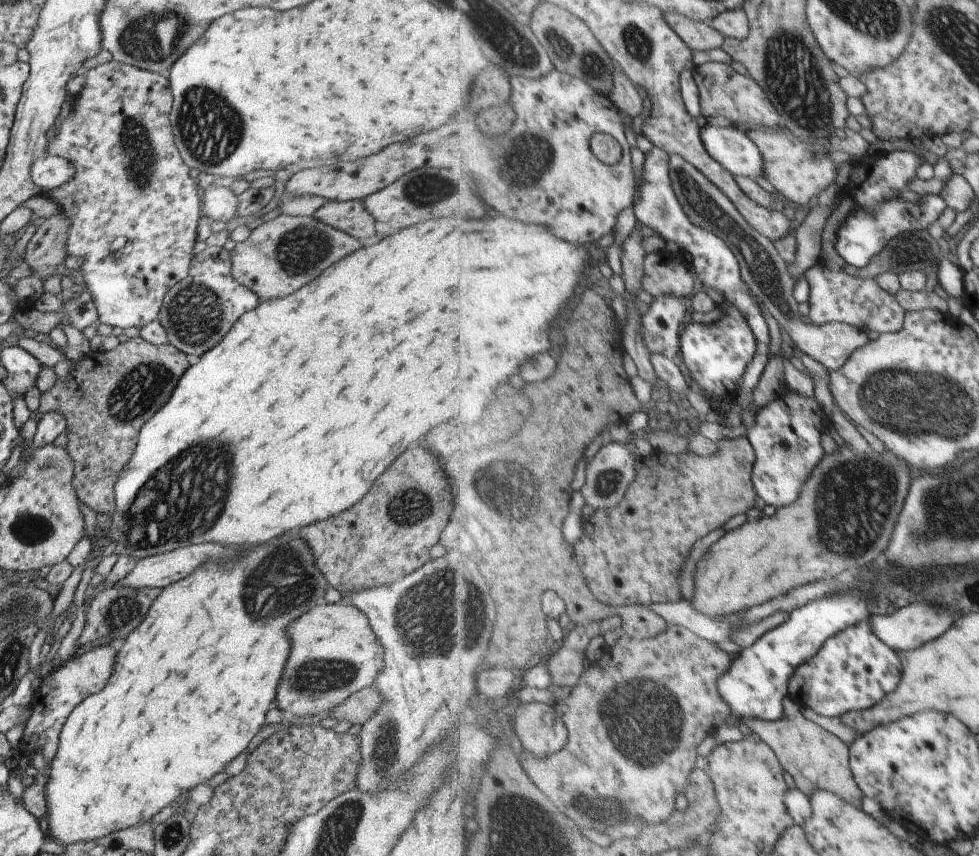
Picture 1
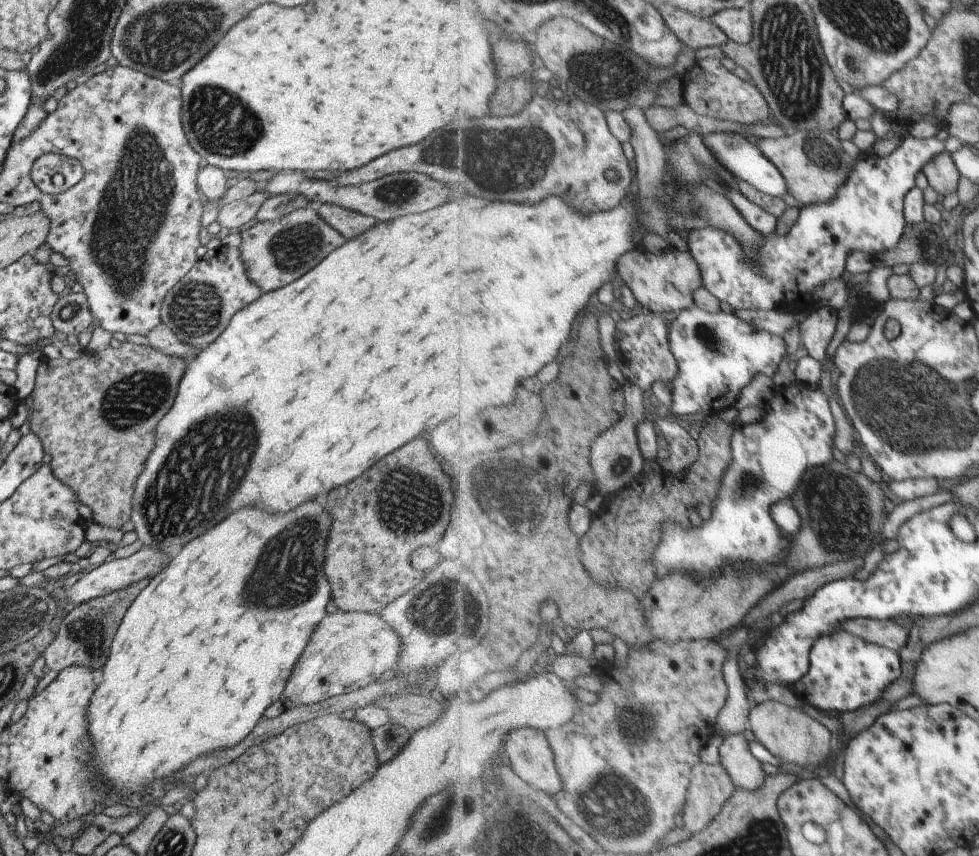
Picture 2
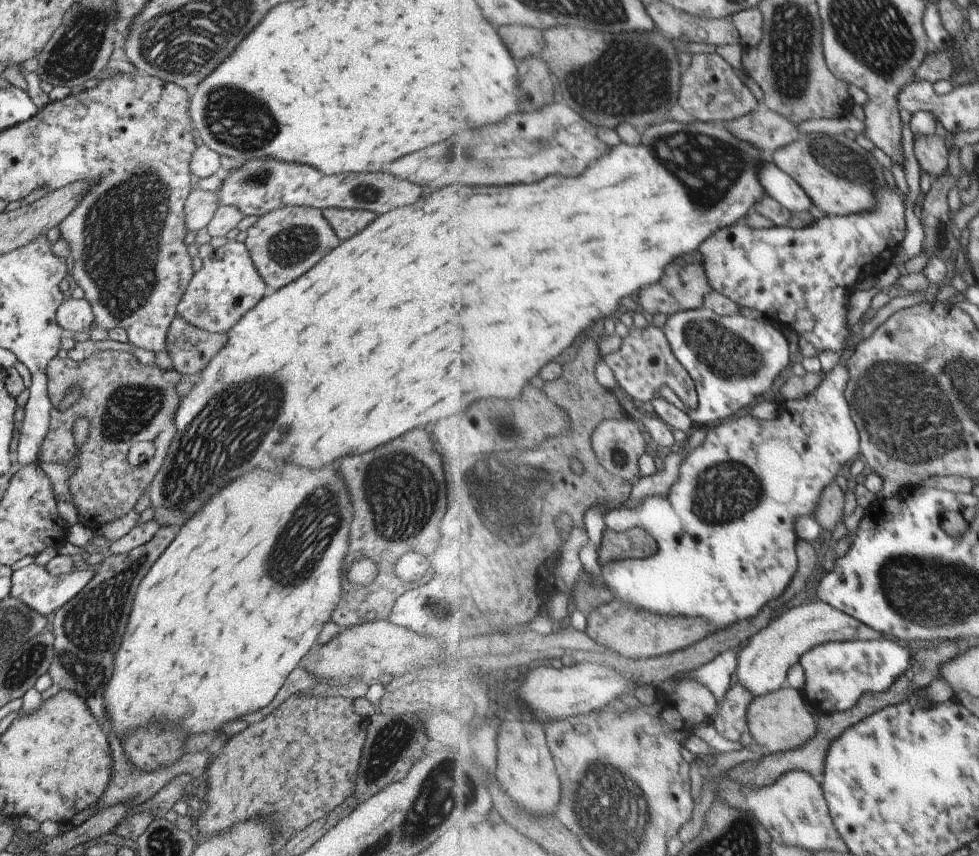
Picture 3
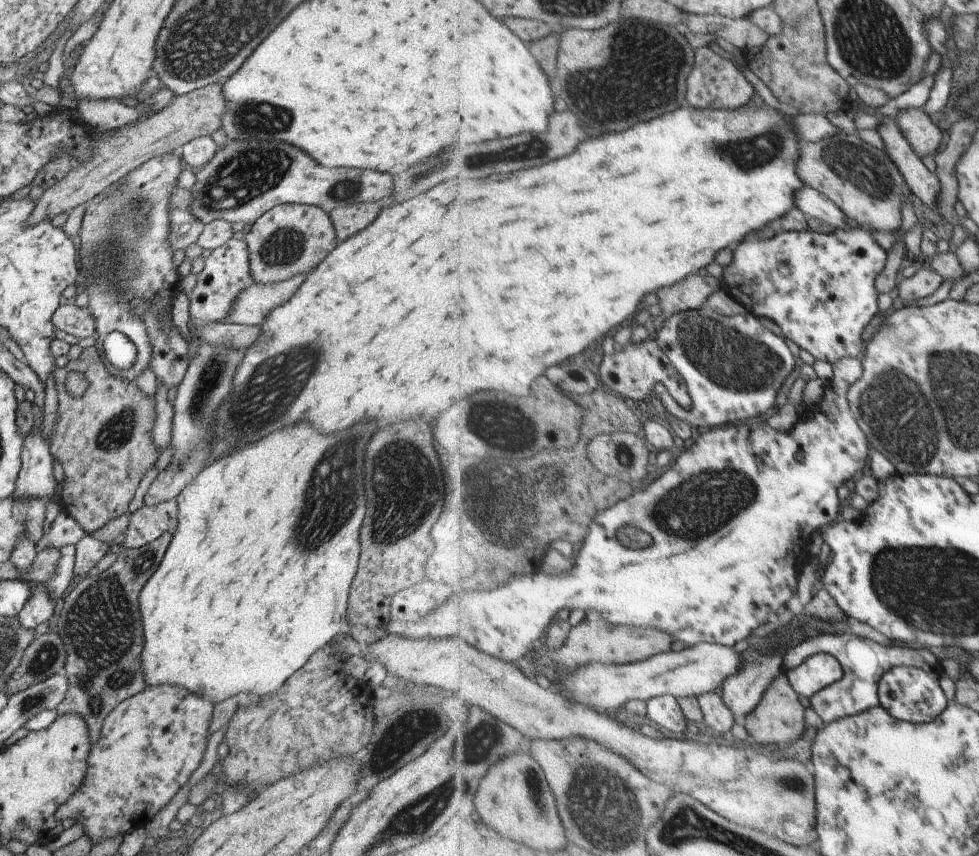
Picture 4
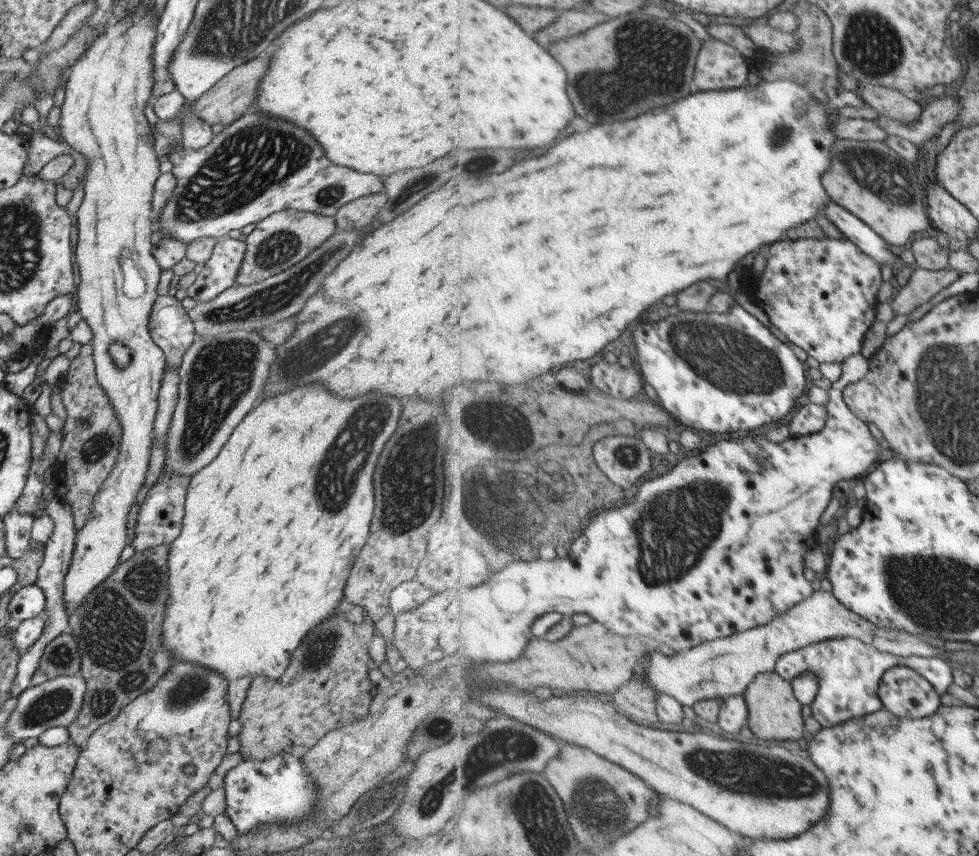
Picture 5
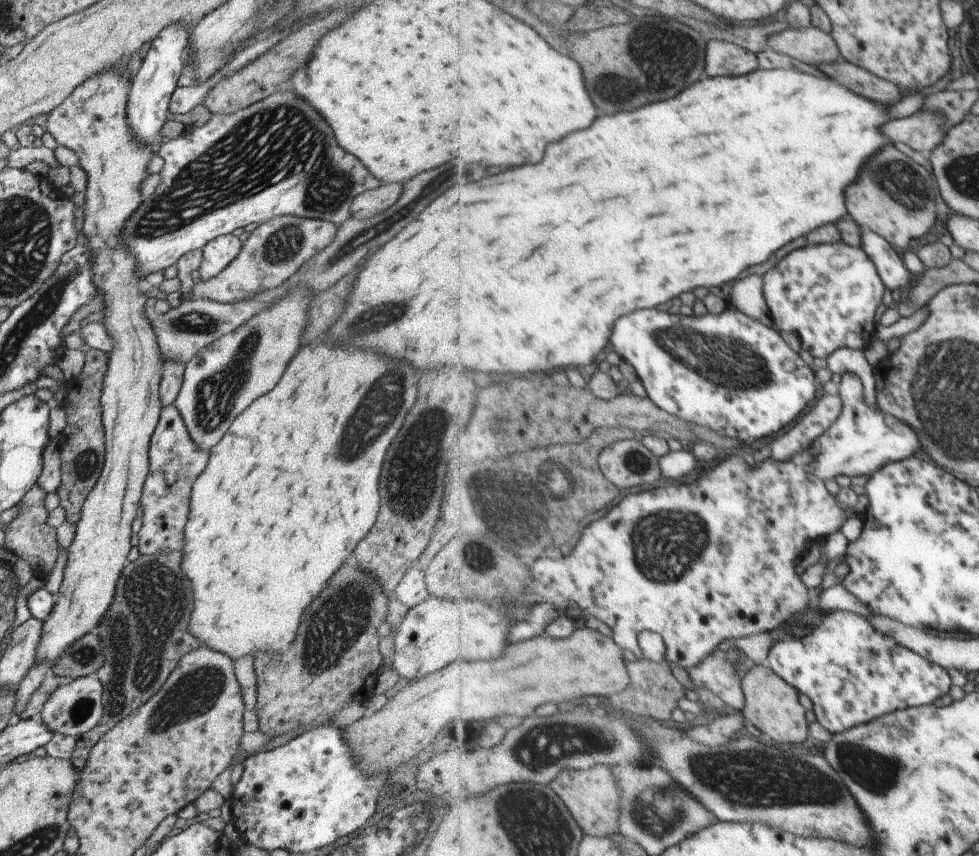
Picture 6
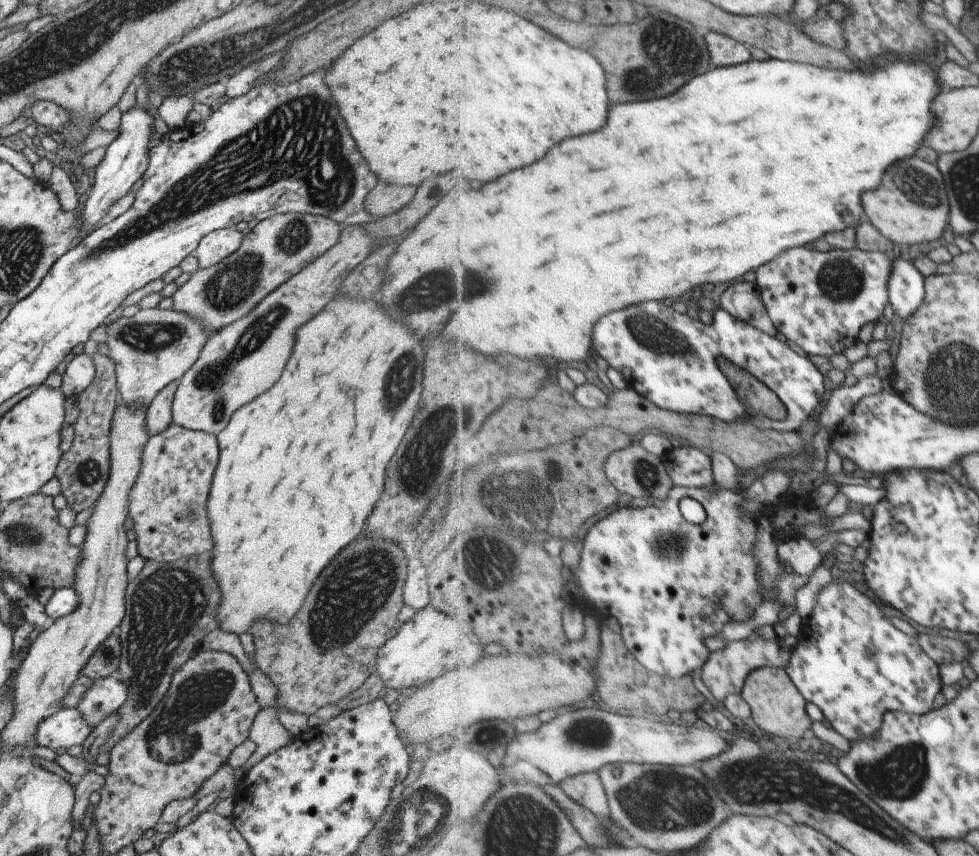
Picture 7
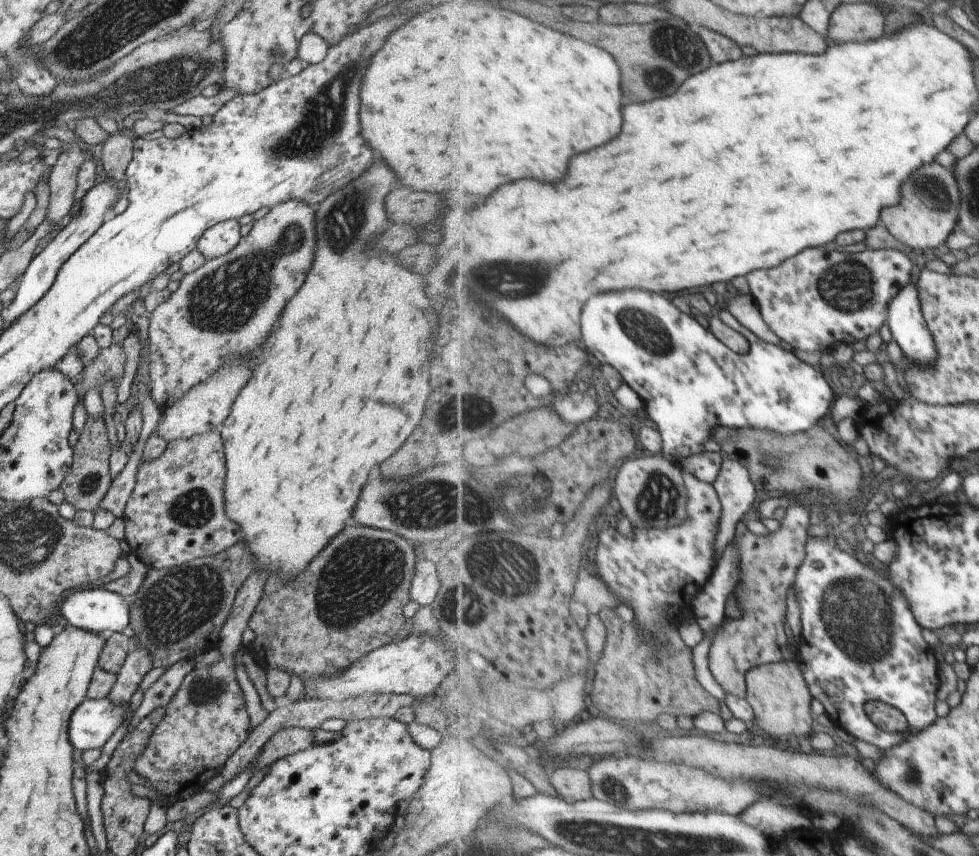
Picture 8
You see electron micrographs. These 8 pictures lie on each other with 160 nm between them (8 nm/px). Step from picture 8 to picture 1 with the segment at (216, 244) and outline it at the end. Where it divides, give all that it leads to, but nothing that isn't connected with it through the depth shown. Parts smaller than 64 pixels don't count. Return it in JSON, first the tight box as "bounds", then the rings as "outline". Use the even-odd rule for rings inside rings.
{"bounds":[158,247,260,360],"outline":[[[207,247],[193,256],[189,273],[164,295],[158,319],[165,328],[169,344],[185,352],[192,360],[200,358],[230,332],[234,323],[260,300],[241,285],[231,273],[231,253],[224,248]]]}

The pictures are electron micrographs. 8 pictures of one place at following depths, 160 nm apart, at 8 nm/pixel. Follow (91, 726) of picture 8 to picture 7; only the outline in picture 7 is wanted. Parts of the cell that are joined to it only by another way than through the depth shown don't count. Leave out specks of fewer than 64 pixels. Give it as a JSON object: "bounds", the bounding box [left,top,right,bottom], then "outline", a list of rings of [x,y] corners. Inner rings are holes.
{"bounds":[33,708,93,750],"outline":[[[74,708],[62,709],[39,722],[33,739],[50,750],[81,745],[93,729]]]}

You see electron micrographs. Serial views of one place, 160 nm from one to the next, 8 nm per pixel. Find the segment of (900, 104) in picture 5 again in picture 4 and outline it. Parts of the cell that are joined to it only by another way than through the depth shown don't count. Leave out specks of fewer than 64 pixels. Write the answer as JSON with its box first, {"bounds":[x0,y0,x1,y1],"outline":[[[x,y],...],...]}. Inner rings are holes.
{"bounds":[894,107,942,154],"outline":[[[924,107],[911,110],[901,110],[894,121],[902,127],[902,132],[910,145],[919,154],[937,154],[942,146],[942,130]]]}

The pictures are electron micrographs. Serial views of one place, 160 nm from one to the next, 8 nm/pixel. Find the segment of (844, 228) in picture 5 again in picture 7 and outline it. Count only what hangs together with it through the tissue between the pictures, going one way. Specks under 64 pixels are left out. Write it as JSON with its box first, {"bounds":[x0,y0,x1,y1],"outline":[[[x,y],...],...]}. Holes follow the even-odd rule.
{"bounds":[891,258,927,322],"outline":[[[895,258],[891,276],[891,304],[896,313],[907,322],[927,299],[927,278],[914,266],[913,261]]]}

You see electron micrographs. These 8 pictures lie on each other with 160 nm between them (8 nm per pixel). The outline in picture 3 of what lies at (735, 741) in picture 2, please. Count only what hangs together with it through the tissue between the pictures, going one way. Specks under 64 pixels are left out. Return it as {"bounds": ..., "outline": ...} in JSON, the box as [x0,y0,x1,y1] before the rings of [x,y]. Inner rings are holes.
{"bounds":[715,683,757,740],"outline":[[[735,683],[725,703],[719,704],[715,728],[728,740],[742,740],[744,732],[750,729],[749,708],[757,696],[742,683]]]}

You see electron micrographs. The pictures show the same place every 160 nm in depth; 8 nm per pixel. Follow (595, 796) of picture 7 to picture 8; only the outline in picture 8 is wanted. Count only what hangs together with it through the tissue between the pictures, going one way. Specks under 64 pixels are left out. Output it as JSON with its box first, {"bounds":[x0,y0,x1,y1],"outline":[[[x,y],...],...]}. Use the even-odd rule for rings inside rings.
{"bounds":[550,767,594,803],"outline":[[[568,767],[558,769],[551,774],[550,780],[562,798],[569,803],[594,799],[594,782],[588,768],[576,769]]]}

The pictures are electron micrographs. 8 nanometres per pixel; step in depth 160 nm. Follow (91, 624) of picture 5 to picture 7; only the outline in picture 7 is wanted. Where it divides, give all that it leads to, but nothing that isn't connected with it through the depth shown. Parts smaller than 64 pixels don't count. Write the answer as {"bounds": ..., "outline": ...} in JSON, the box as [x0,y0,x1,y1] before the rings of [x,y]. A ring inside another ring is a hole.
{"bounds":[95,552,221,765],"outline":[[[211,552],[187,559],[178,559],[171,563],[147,560],[143,569],[133,579],[127,581],[126,614],[119,624],[120,635],[118,638],[121,642],[121,657],[117,674],[120,682],[128,689],[128,698],[118,708],[118,722],[113,726],[107,741],[99,748],[95,756],[95,764],[104,765],[107,763],[106,751],[111,749],[114,743],[117,743],[128,731],[136,728],[137,724],[152,712],[152,709],[167,693],[176,670],[200,649],[200,640],[206,634],[219,628],[219,622],[215,616],[221,596],[217,583],[213,579],[210,563]]]}

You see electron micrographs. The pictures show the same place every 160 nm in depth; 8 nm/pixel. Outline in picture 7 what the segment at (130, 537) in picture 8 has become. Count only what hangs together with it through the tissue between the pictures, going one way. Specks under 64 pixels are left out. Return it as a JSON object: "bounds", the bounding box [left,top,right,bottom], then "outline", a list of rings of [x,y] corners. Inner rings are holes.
{"bounds":[129,422,219,563],"outline":[[[174,422],[145,444],[136,484],[129,492],[129,517],[135,522],[139,555],[145,560],[171,563],[210,552],[213,547],[205,504],[219,459],[217,435],[193,431]]]}

